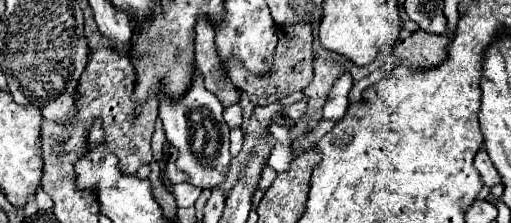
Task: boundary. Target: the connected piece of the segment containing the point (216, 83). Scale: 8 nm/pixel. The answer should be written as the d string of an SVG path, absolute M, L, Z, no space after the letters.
M199 16L195 24L195 66L205 78L205 88L217 94L217 98L223 100L223 106L231 106L239 100L239 92L233 92L235 86L231 82L225 84L225 80L221 80L221 60L217 60L217 50L213 44L213 22L207 16Z

